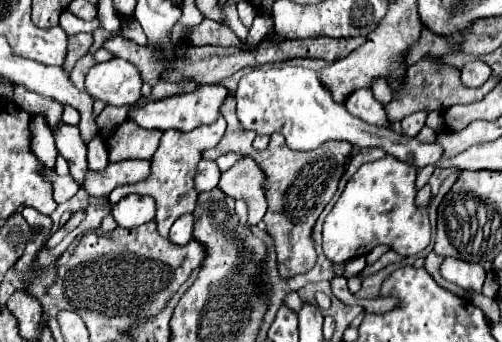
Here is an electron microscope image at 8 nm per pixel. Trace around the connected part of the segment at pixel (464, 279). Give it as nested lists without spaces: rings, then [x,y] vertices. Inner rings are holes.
[[[446,258],[444,264],[440,266],[442,276],[464,288],[464,290],[472,290],[472,292],[482,292],[484,280],[486,280],[486,270],[482,268],[482,264],[470,264],[470,262],[462,262],[458,258]]]

